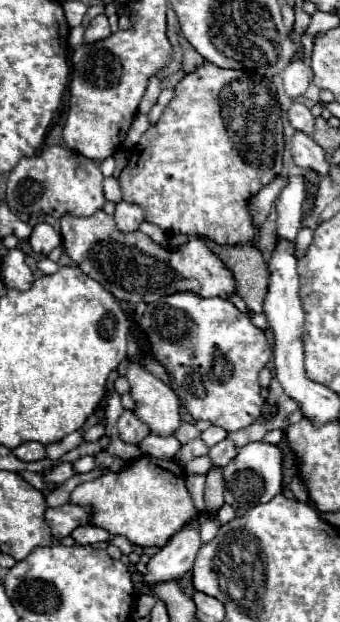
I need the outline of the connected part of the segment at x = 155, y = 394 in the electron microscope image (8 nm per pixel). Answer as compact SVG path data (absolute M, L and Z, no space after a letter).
M141 361L129 363L127 379L135 401L135 415L151 427L155 435L173 435L179 427L179 397L159 381Z

